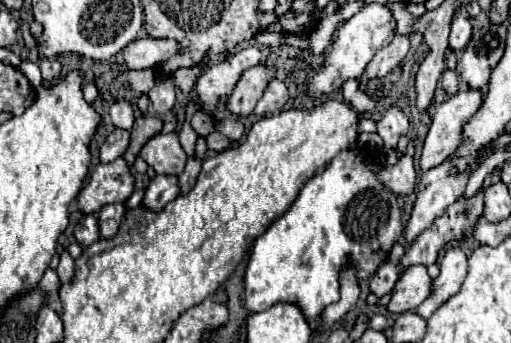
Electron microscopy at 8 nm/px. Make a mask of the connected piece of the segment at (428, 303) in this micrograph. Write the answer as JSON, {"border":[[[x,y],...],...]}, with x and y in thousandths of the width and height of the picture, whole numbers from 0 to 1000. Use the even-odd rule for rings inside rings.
{"border":[[[877,726],[865,767],[861,767],[861,802],[849,813],[849,843],[841,866],[814,901],[814,913],[830,930],[838,930],[877,866],[888,866],[900,848],[900,831],[908,825],[908,808],[916,796],[916,755],[904,726]]]}

